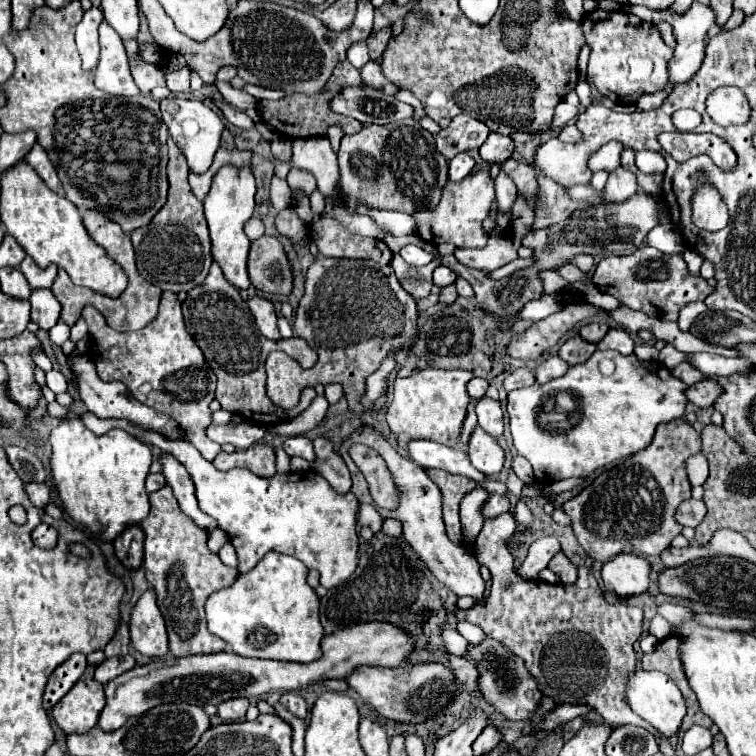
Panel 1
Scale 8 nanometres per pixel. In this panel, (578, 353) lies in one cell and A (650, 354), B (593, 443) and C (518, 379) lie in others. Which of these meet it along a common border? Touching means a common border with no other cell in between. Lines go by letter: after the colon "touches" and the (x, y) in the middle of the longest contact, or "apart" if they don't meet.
A: apart
B: touches (585, 361)
C: apart

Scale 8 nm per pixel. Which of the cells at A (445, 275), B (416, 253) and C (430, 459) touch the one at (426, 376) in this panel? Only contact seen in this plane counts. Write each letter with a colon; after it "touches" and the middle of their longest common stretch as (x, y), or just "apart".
A: apart
B: apart
C: touches (429, 439)

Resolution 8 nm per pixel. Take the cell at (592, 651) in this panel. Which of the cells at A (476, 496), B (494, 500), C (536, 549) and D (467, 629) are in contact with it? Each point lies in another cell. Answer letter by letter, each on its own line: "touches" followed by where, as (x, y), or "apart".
A: touches (478, 534)
B: touches (497, 517)
C: touches (524, 579)
D: touches (476, 625)

